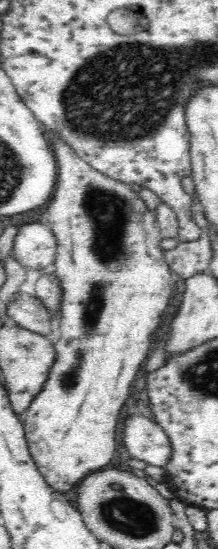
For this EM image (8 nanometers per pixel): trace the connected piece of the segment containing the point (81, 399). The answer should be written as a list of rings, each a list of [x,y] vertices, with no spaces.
[[[51,138],[49,142],[53,146],[54,154],[57,156],[58,165],[58,178],[57,188],[50,198],[50,202],[42,209],[34,211],[32,214],[26,213],[22,218],[22,222],[36,222],[40,221],[48,225],[53,231],[56,238],[57,248],[55,256],[56,274],[62,282],[62,289],[64,289],[64,296],[62,296],[64,303],[62,308],[62,317],[60,320],[60,334],[54,347],[54,360],[50,365],[48,378],[42,384],[42,388],[38,394],[34,395],[32,402],[28,405],[22,417],[23,425],[25,428],[25,439],[27,440],[30,454],[41,471],[42,476],[49,485],[60,492],[68,492],[73,489],[88,473],[99,471],[112,460],[114,452],[116,451],[116,424],[118,422],[118,415],[130,394],[129,388],[135,381],[135,377],[140,370],[140,364],[146,362],[148,356],[151,354],[153,345],[150,341],[152,334],[160,328],[164,312],[170,304],[170,296],[172,296],[172,288],[174,283],[172,281],[172,272],[166,261],[165,251],[162,250],[162,233],[160,225],[158,225],[157,212],[146,205],[146,201],[138,192],[134,192],[130,184],[116,180],[106,174],[98,173],[97,170],[90,166],[85,160],[78,157],[74,150],[70,149],[63,142],[58,141],[58,138]]]

